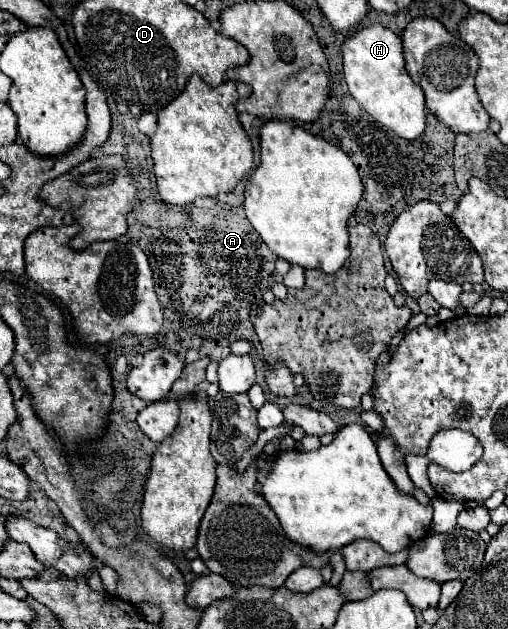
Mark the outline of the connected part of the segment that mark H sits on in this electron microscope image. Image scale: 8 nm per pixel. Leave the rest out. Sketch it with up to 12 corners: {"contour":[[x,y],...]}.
{"contour":[[382,24],[342,44],[350,94],[406,140],[424,132],[424,94],[402,40]]}

